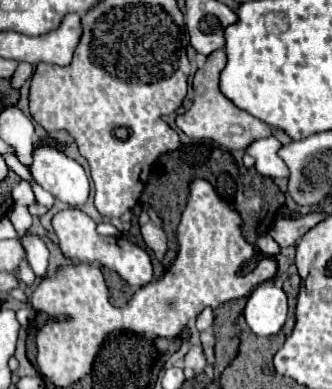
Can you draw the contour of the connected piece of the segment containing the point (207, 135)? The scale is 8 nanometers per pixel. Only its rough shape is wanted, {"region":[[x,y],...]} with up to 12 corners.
{"region":[[216,49],[196,71],[192,107],[176,127],[192,139],[246,149],[270,127],[220,93]]}

